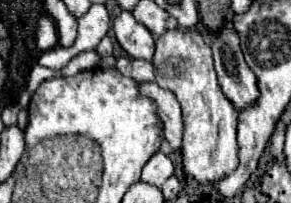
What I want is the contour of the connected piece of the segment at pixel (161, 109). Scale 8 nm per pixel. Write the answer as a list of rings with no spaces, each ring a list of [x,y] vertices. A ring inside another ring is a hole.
[[[142,83],[142,95],[154,99],[158,103],[158,117],[164,123],[164,137],[172,145],[174,151],[182,149],[182,115],[180,105],[172,91],[162,89],[158,83]]]

